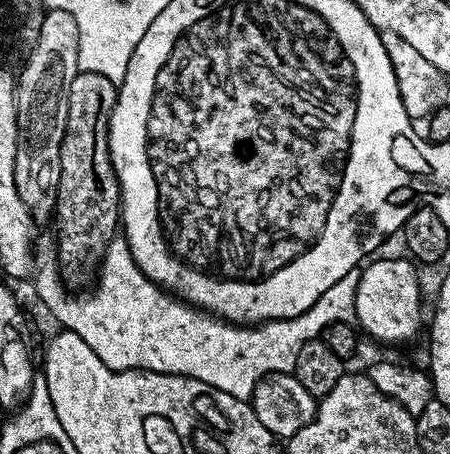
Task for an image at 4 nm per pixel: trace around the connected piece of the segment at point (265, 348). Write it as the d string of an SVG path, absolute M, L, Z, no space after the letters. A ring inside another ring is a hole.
M116 236L110 241L110 247L102 258L102 265L96 271L96 285L91 298L78 299L77 293L71 292L64 285L59 267L53 261L46 262L34 274L34 290L38 298L50 309L50 314L59 322L59 327L69 333L80 336L104 364L114 371L151 370L161 374L179 374L196 380L204 380L204 384L212 384L212 388L220 388L220 392L228 392L228 396L236 396L247 400L253 399L256 384L270 374L288 374L293 371L296 356L300 356L300 348L304 344L315 341L331 322L341 322L351 317L359 271L348 272L341 280L336 280L308 312L304 312L297 320L277 318L275 322L264 322L251 328L246 324L225 322L205 310L183 302L174 297L169 290L158 283L148 280L144 272L132 260L132 252L128 248L125 237Z

